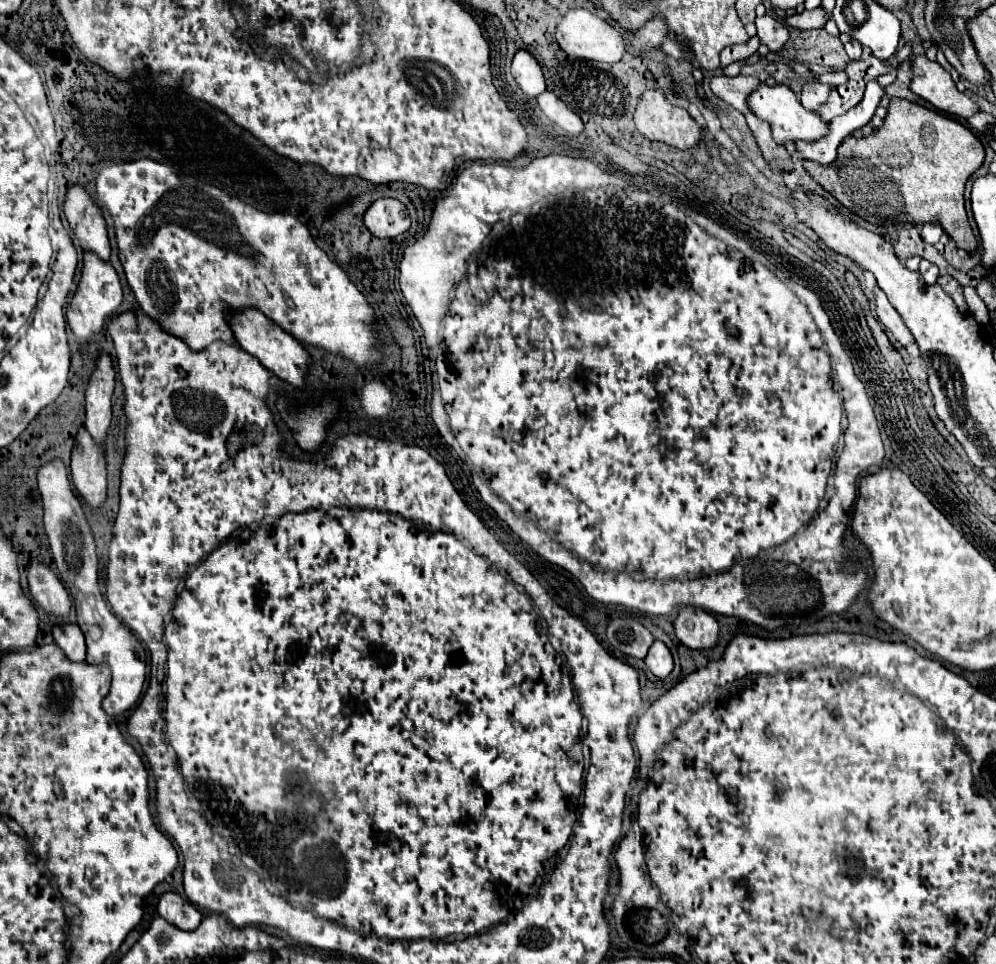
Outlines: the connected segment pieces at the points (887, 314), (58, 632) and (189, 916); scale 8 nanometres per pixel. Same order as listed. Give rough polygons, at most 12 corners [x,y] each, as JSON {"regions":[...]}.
{"regions":[[[876,287],[876,315],[884,327],[902,343],[912,341],[912,333]],[[56,625],[56,645],[70,661],[86,659],[86,643],[78,625]],[[164,893],[158,913],[194,931],[202,913],[178,893]]]}

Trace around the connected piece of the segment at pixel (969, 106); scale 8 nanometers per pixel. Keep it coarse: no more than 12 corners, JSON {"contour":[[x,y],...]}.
{"contour":[[924,55],[912,57],[910,89],[962,119],[980,111],[950,73]]}

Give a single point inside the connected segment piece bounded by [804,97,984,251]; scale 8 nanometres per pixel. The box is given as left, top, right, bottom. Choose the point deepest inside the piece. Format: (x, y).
(913, 169)

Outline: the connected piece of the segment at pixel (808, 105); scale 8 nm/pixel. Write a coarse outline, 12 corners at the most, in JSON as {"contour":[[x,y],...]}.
{"contour":[[810,79],[802,89],[802,107],[818,113],[830,87]]}

